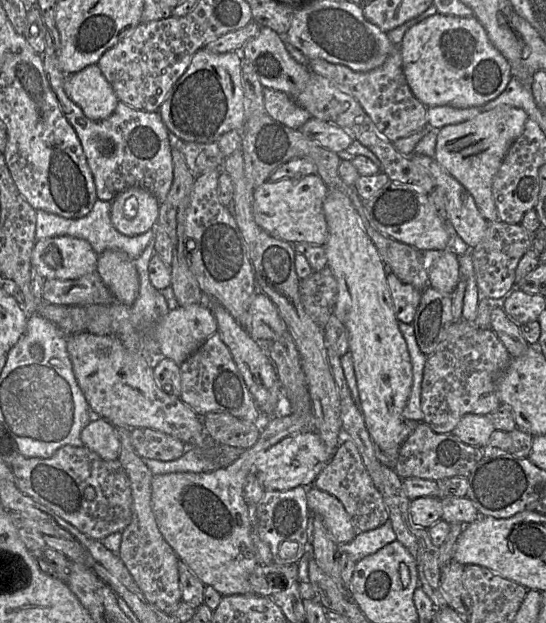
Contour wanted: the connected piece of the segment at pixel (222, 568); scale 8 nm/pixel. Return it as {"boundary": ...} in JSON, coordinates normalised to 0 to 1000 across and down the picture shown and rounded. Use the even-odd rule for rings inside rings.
{"boundary":[[[571,652],[564,663],[520,660],[520,663],[502,665],[484,673],[476,681],[480,689],[469,711],[458,719],[447,721],[423,745],[385,758],[282,762],[277,774],[277,811],[295,859],[326,897],[335,900],[375,941],[390,942],[407,957],[463,953],[456,926],[474,907],[462,864],[460,812],[452,809],[445,796],[449,770],[460,759],[462,748],[474,729],[527,700],[573,690]]]}

